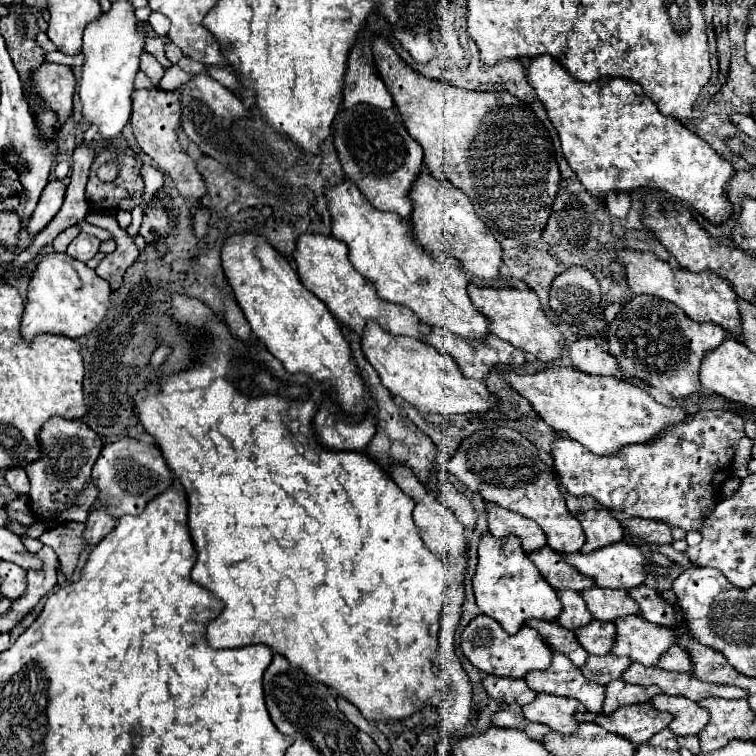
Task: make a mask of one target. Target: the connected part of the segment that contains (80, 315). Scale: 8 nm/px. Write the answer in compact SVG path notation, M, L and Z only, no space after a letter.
M53 253L39 261L29 283L27 305L21 321L21 335L31 343L37 335L65 335L77 339L91 333L107 317L111 309L111 285L97 277L93 269L67 253Z

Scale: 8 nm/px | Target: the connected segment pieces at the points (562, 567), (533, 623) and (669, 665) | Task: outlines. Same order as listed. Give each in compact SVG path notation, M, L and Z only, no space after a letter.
M543 547L541 551L529 553L531 561L537 565L541 575L547 583L555 589L571 589L571 591L585 591L595 587L595 581L583 573L579 573L573 565L565 563L565 559L551 547Z
M529 619L529 623L525 623L533 629L537 629L541 633L541 637L545 639L545 643L553 649L559 651L563 655L567 655L575 667L583 667L587 663L589 653L585 653L585 649L581 647L581 643L577 641L573 631L565 631L557 621L543 621L543 619Z
M673 645L663 657L661 663L657 665L661 669L667 671L679 671L679 673L693 673L693 661L691 661L691 653L681 647L681 645Z

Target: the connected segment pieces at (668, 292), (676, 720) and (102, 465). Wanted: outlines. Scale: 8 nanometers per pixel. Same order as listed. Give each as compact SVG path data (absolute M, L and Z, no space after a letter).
M621 251L621 265L627 273L627 283L635 295L655 295L665 301L681 307L693 321L697 323L717 323L725 331L729 331L737 341L741 341L741 313L737 303L737 293L727 279L721 279L713 273L687 273L685 269L673 269L669 263L657 259L653 253L637 253L637 251Z
M657 695L657 699L651 699L651 705L673 715L673 723L669 725L669 729L677 737L679 735L697 735L709 723L709 713L699 703L685 699L685 697Z
M121 439L115 443L109 443L103 447L95 467L93 467L93 479L97 481L101 493L93 507L105 503L109 513L117 519L125 513L139 515L147 501L153 499L153 495L159 495L165 487L173 485L173 479L169 475L169 467L161 455L161 451L155 445L147 445L139 439Z

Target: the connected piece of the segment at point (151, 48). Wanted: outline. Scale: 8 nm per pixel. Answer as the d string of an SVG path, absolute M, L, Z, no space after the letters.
M149 35L147 39L145 39L145 49L151 53L151 55L155 55L157 59L159 59L159 63L163 63L165 67L169 67L169 59L165 57L165 51L163 51L163 41L159 39L159 37L155 37L155 35Z

